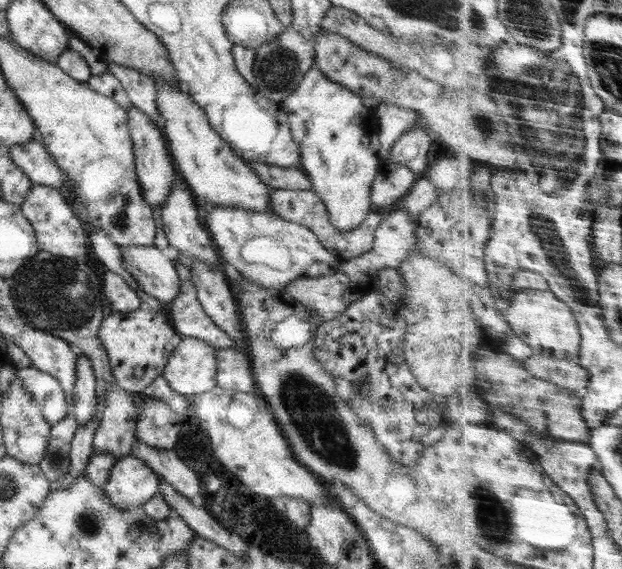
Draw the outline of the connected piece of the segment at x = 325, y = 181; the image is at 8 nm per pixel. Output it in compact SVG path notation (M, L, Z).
M314 64L305 73L300 85L290 94L279 108L286 112L294 141L300 146L300 169L311 179L312 191L325 203L330 224L338 231L352 231L364 222L374 208L371 202L371 187L375 175L384 167L379 159L379 121L375 108L366 107L362 96L345 86L330 80Z

